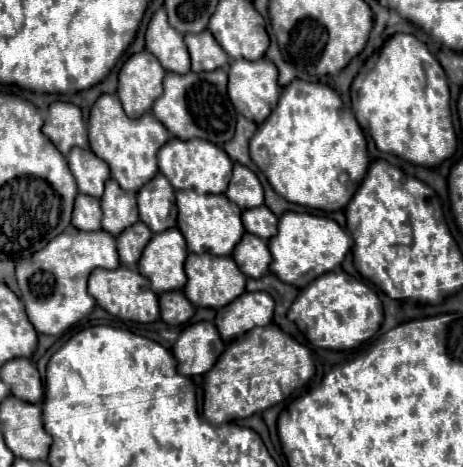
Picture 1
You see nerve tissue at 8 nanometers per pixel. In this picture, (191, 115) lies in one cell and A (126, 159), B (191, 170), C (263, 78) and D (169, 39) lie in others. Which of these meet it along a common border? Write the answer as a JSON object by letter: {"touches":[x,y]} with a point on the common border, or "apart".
{"A":{"touches":[161,123]},"B":{"touches":[197,137]},"C":{"touches":[227,92]},"D":{"touches":[178,73]}}

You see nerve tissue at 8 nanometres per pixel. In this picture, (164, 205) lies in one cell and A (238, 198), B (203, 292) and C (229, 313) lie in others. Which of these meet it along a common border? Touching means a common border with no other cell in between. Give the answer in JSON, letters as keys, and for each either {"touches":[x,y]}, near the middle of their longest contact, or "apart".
{"A":"apart","B":"apart","C":"apart"}

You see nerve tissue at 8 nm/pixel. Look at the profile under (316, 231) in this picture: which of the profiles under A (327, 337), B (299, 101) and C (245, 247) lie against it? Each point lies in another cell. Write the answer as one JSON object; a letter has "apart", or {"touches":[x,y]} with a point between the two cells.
{"A":{"touches":[319,275]},"B":{"touches":[318,212]},"C":{"touches":[271,255]}}

